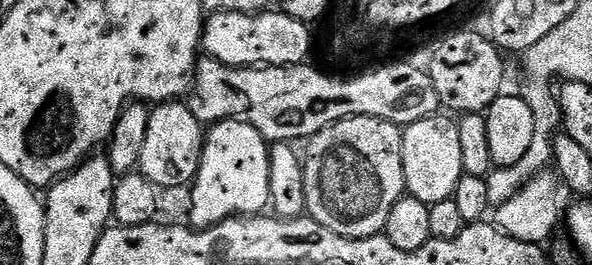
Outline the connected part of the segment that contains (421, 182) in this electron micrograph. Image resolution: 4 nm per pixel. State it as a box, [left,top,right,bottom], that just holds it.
[401,113,463,203]

